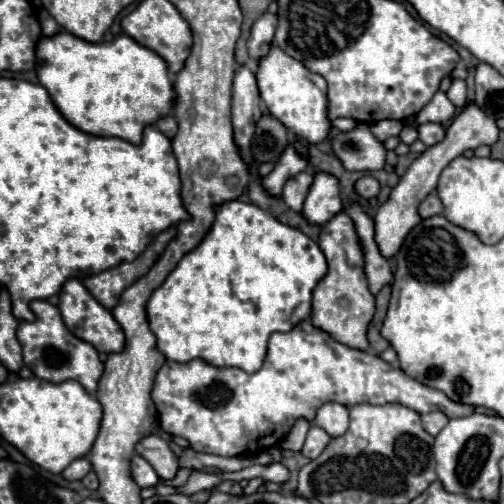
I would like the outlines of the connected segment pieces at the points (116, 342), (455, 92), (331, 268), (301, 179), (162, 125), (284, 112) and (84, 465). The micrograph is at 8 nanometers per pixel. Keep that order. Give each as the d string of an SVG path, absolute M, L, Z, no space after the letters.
M76 278L68 280L62 286L58 308L62 312L64 324L70 328L70 332L74 332L74 336L78 336L80 340L86 340L88 344L92 344L102 354L122 352L126 340L124 340L124 332L122 332L120 324L114 320L114 316L108 308L104 308L102 304L98 304L94 300L94 296L90 296L90 292L84 288L84 284L80 280L76 280Z
M454 80L452 86L448 88L446 96L450 98L450 102L456 106L456 108L462 108L466 104L466 82L464 80Z
M340 212L328 220L318 236L318 246L328 260L328 274L312 292L312 324L350 348L368 350L366 330L374 316L374 296L368 290L364 274L364 252L352 218L346 212Z
M300 172L298 176L292 176L290 180L286 180L286 184L282 188L282 200L286 202L288 208L292 208L296 212L302 212L308 188L312 184L312 178L314 176L310 172Z
M166 116L166 118L160 118L156 124L154 124L166 138L174 138L174 134L176 134L176 130L178 130L178 126L176 126L176 120L174 120L174 116Z
M270 44L268 54L258 60L256 82L264 106L272 116L282 120L292 136L298 136L310 144L318 144L328 136L330 120L326 116L326 80L320 74L310 72L302 62L288 56L280 46Z
M78 458L68 468L64 468L62 476L66 480L82 480L88 474L88 470L90 470L90 462L86 458Z

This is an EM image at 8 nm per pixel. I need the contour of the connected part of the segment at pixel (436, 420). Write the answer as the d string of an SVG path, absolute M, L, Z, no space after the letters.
M430 412L430 414L422 416L422 426L432 436L436 436L446 426L446 422L448 422L448 416L442 412Z

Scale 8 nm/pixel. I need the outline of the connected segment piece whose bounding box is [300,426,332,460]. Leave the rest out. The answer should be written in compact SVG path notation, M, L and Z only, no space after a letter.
M312 426L310 428L310 432L308 432L308 436L306 436L306 444L304 444L304 448L300 450L306 458L318 458L320 454L322 454L322 450L328 446L328 442L330 442L332 438L328 436L328 432L326 430L322 430L322 428L318 428L318 426Z

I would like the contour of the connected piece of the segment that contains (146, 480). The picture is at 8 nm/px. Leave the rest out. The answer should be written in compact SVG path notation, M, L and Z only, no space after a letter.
M138 454L132 458L132 478L140 488L148 488L148 486L156 486L158 484L156 470Z

